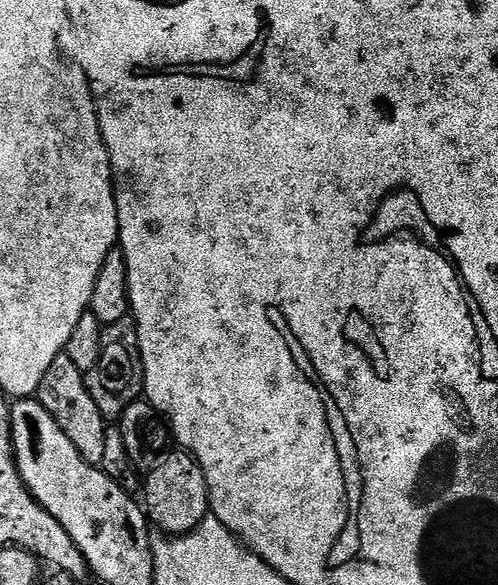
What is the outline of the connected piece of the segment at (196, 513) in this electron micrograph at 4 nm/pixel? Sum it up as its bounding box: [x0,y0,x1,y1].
[142,452,210,535]

